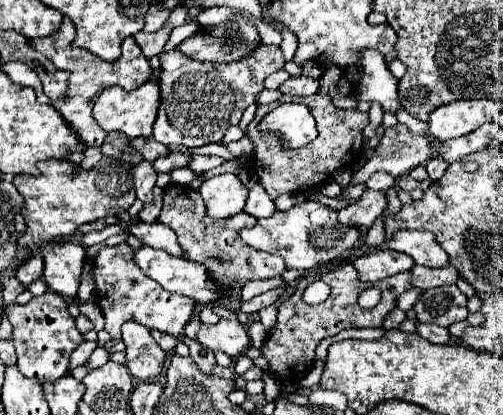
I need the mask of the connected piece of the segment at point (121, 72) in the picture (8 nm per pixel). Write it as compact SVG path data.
M64 18L62 26L60 26L60 30L58 30L56 34L46 36L46 38L32 38L32 40L30 40L30 46L34 46L34 50L46 54L46 58L48 58L56 68L70 72L68 96L66 96L66 98L60 98L60 100L52 100L52 102L50 102L50 98L48 98L42 90L36 90L36 94L38 94L38 102L42 102L42 104L52 104L58 112L62 112L64 120L80 134L82 142L86 142L86 146L102 146L102 142L104 142L104 138L106 138L106 132L98 126L98 122L96 122L94 116L92 116L92 108L94 108L94 102L96 102L98 94L100 94L106 86L113 85L122 86L126 91L132 91L152 76L152 68L150 68L146 56L142 54L133 36L128 36L122 41L123 48L121 57L116 62L106 62L106 60L94 56L92 52L74 46L74 44L72 44L74 32L76 32L76 30L74 30L74 24L72 24L68 18Z

